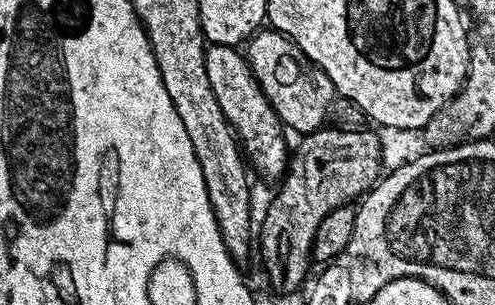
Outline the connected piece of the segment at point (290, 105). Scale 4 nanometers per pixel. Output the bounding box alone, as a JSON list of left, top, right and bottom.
[246,28,337,136]

